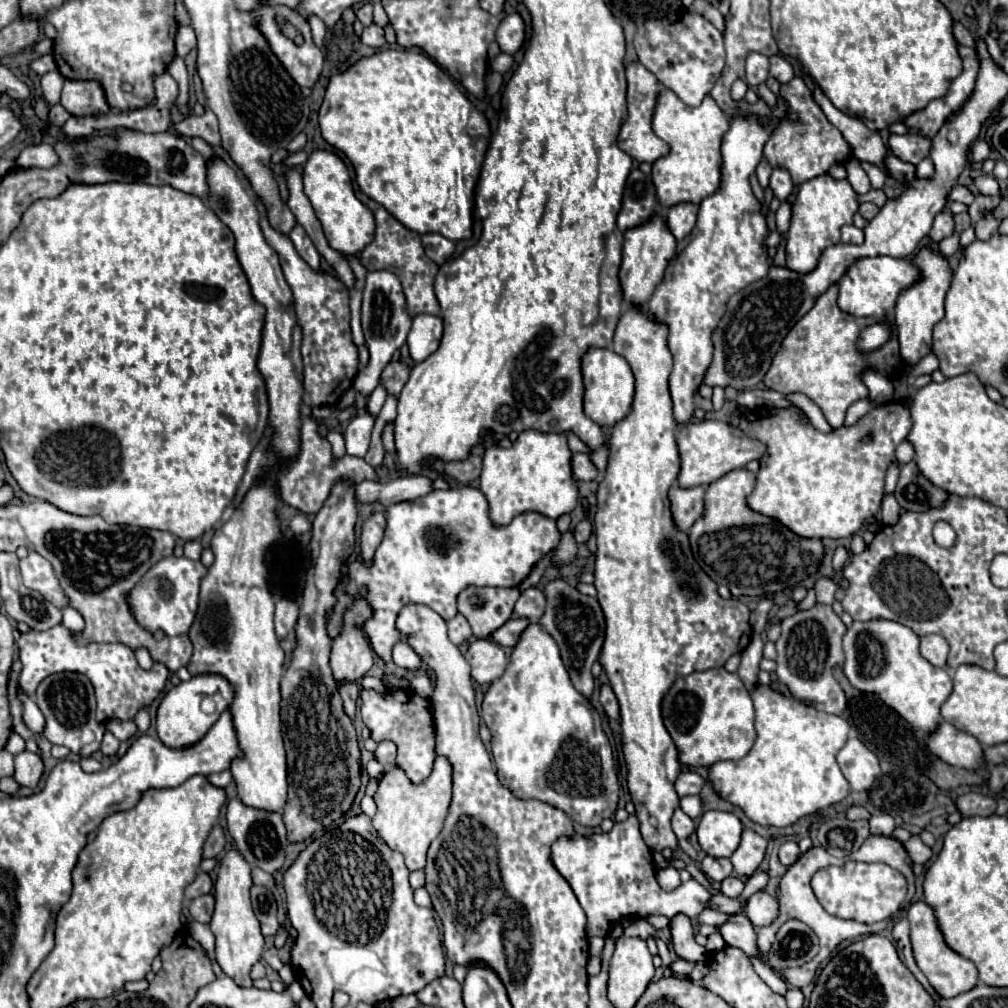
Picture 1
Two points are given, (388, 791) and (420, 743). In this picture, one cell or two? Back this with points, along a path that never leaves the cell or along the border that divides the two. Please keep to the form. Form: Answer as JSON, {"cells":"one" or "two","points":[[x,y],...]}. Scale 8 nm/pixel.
{"cells":"two","points":[[396,764],[403,769],[413,783],[419,784],[425,781],[432,773],[436,756]]}

